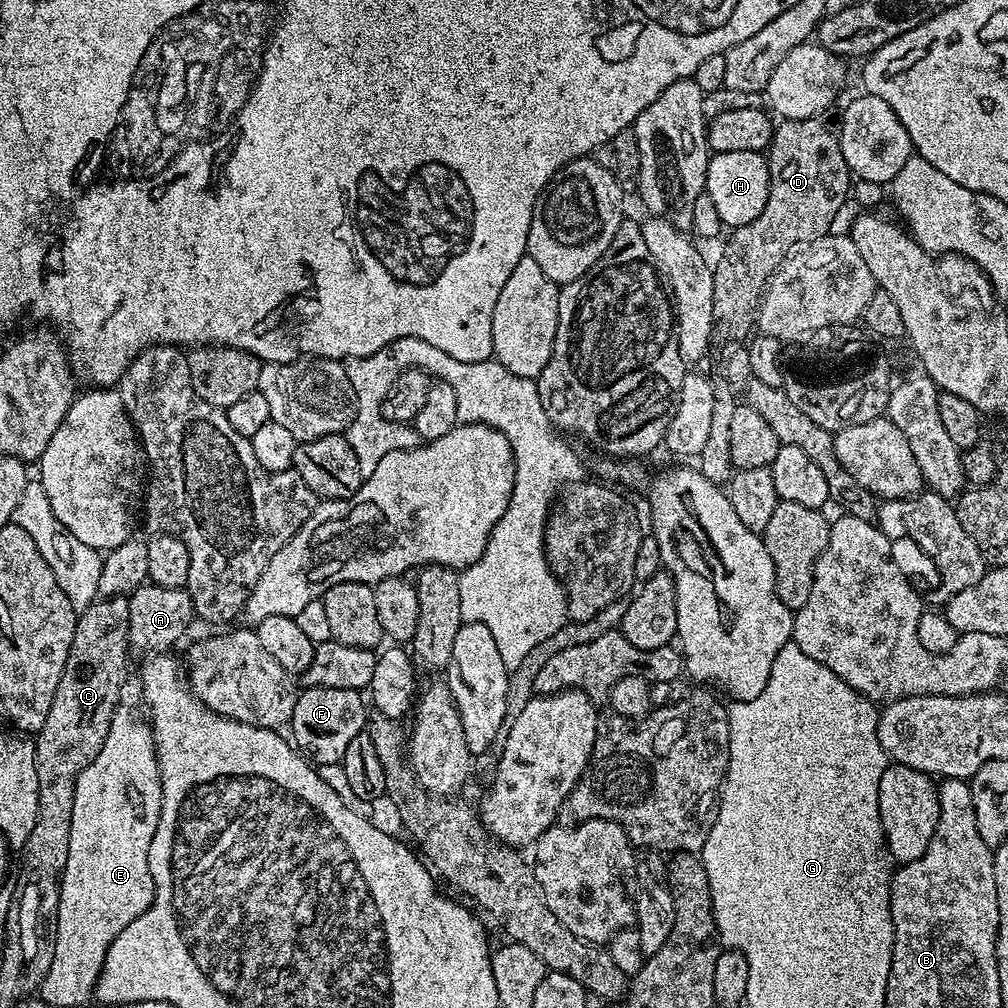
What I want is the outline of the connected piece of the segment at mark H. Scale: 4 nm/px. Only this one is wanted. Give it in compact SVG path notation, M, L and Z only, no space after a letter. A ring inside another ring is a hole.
M730 150L709 155L708 169L704 179L704 192L714 202L718 210L721 225L735 230L754 222L758 214L762 214L762 206L766 206L770 174L764 152L754 150Z

